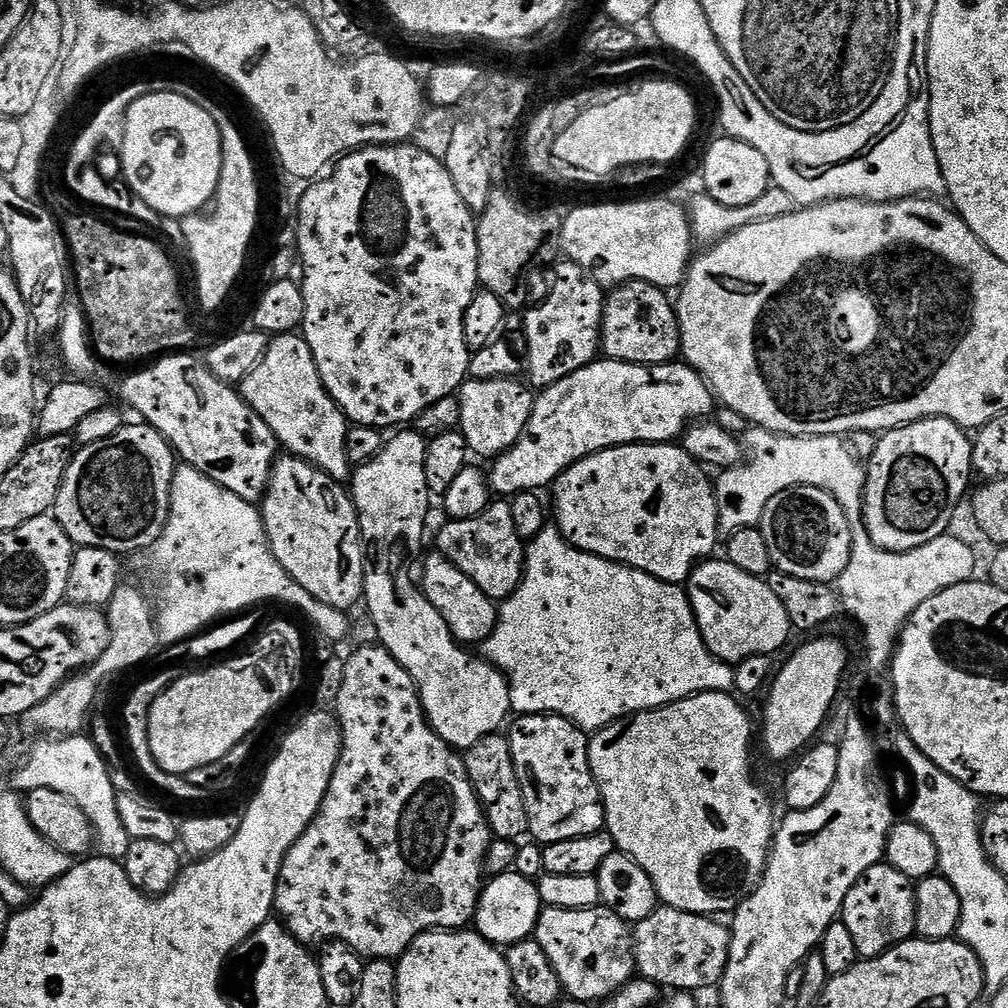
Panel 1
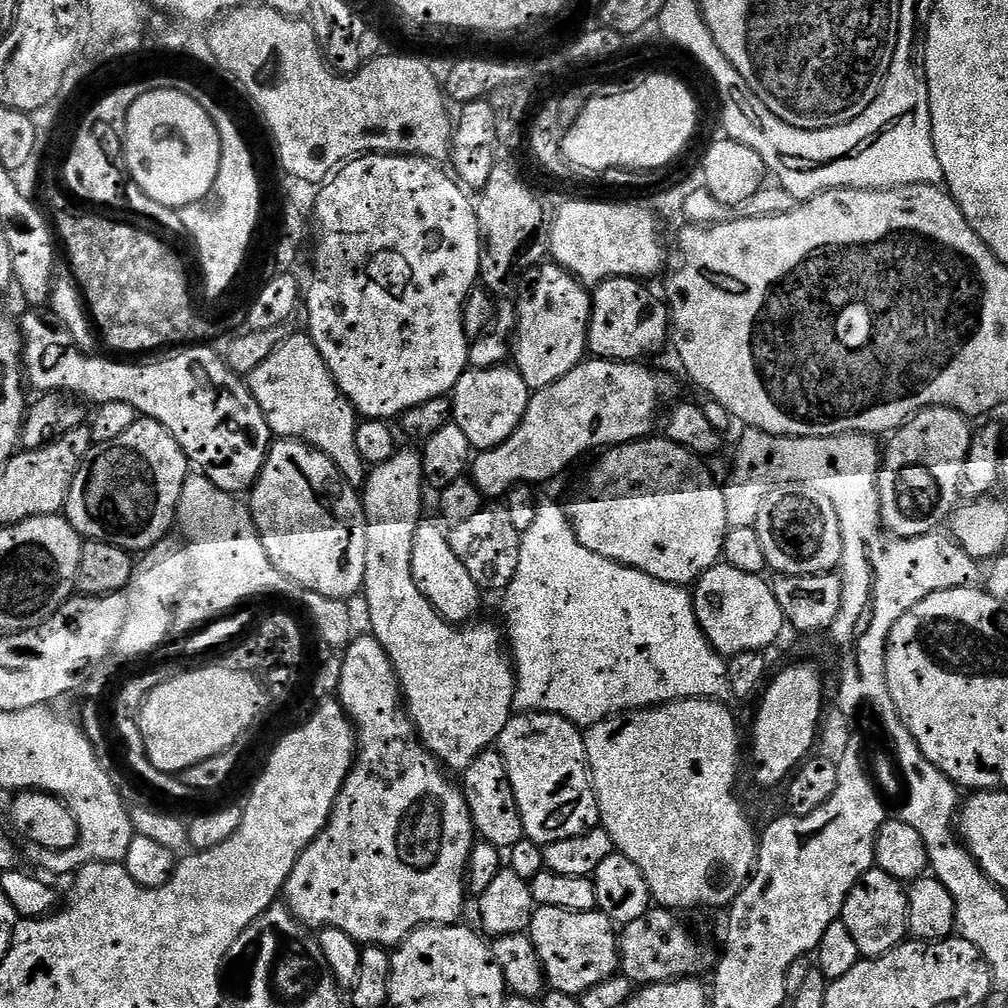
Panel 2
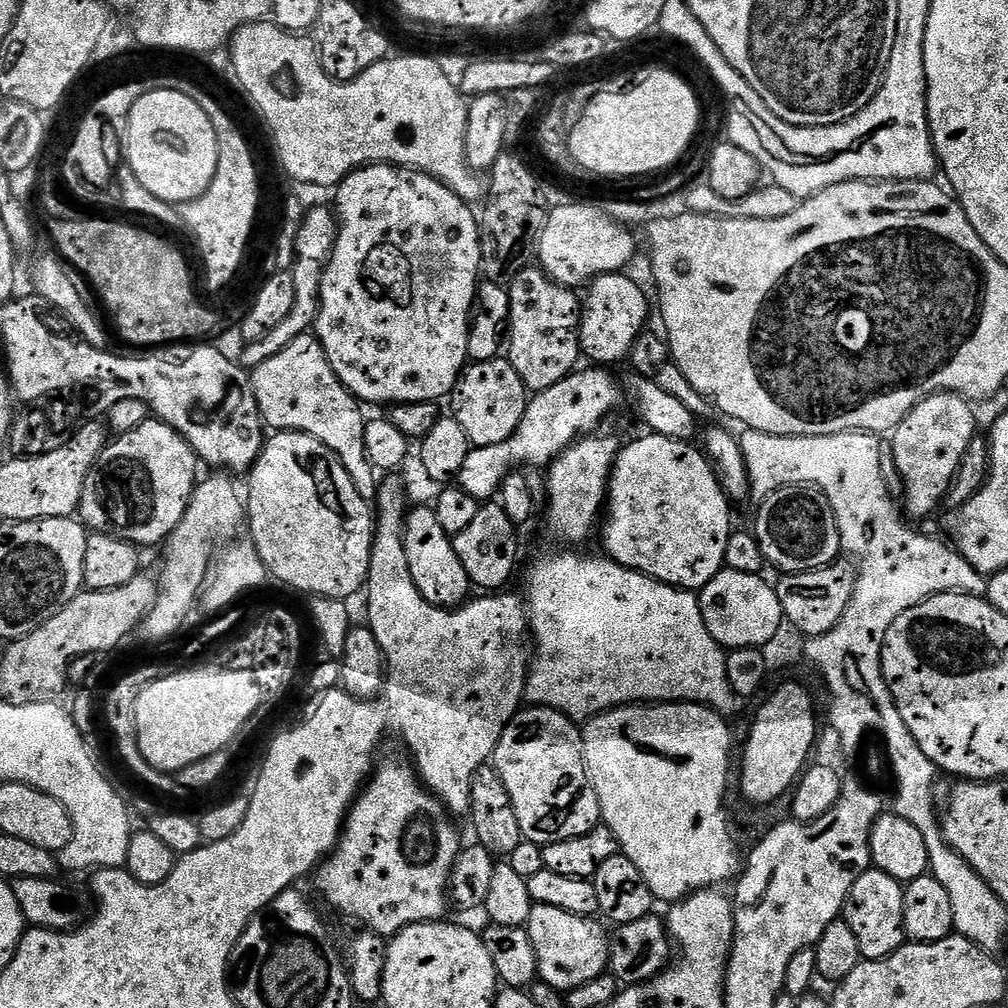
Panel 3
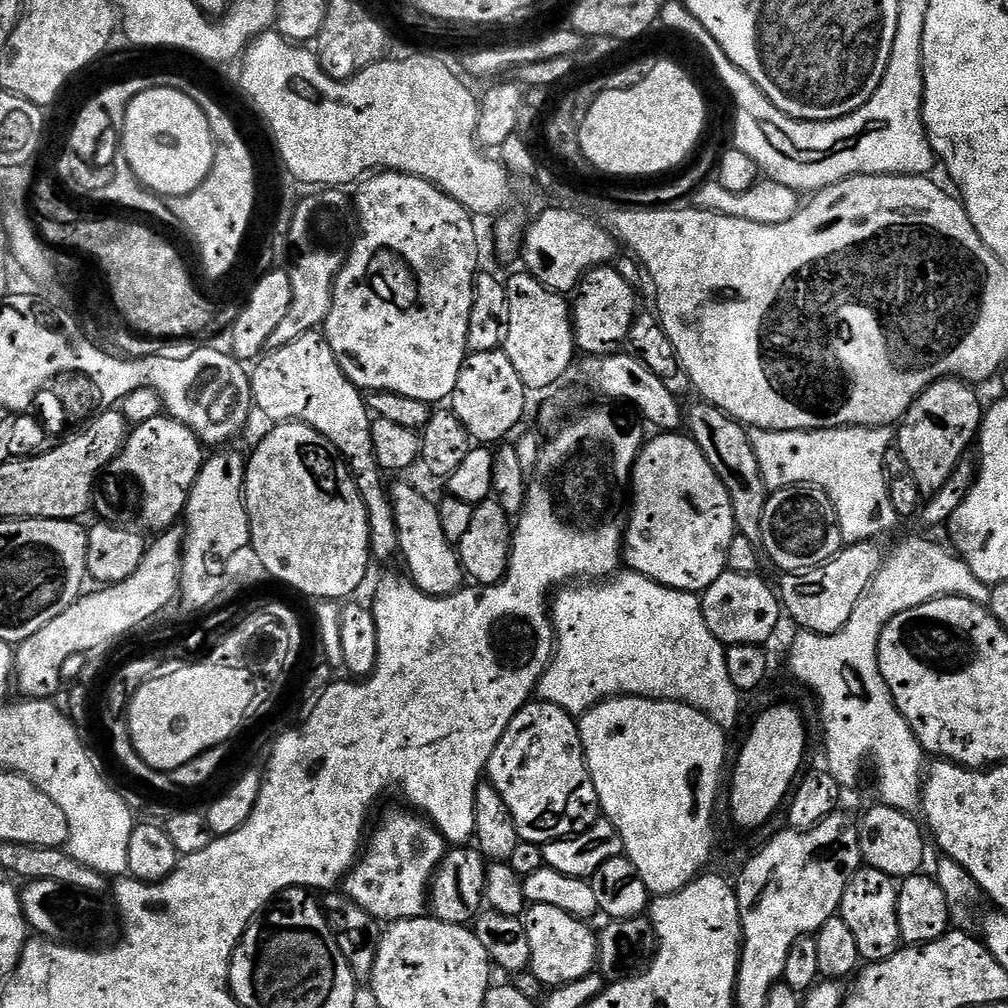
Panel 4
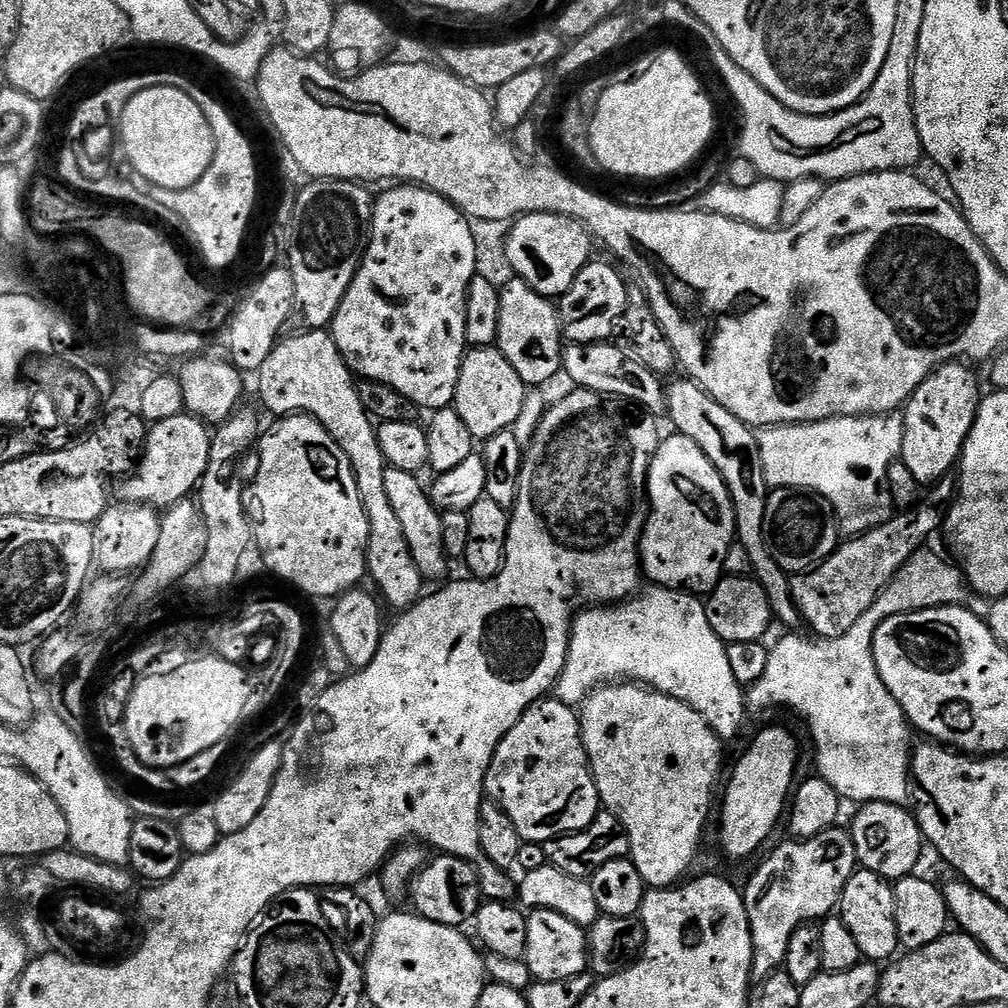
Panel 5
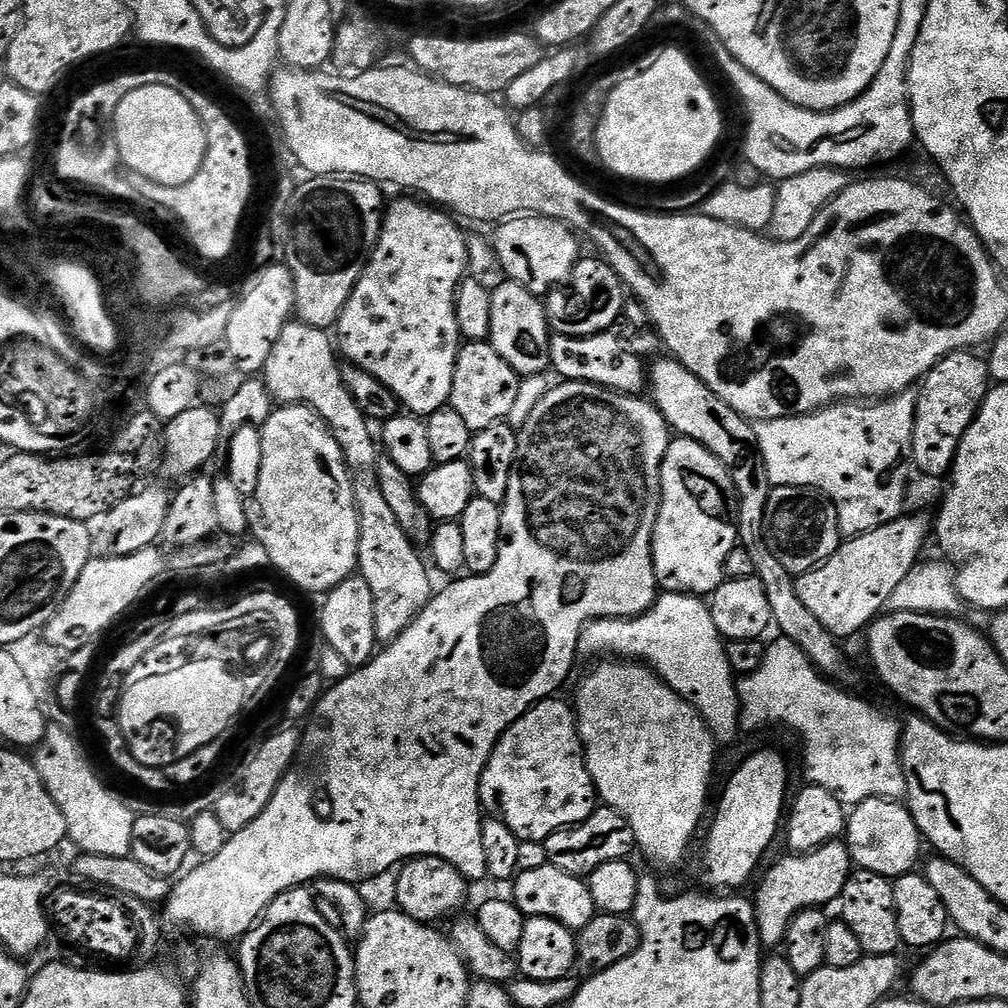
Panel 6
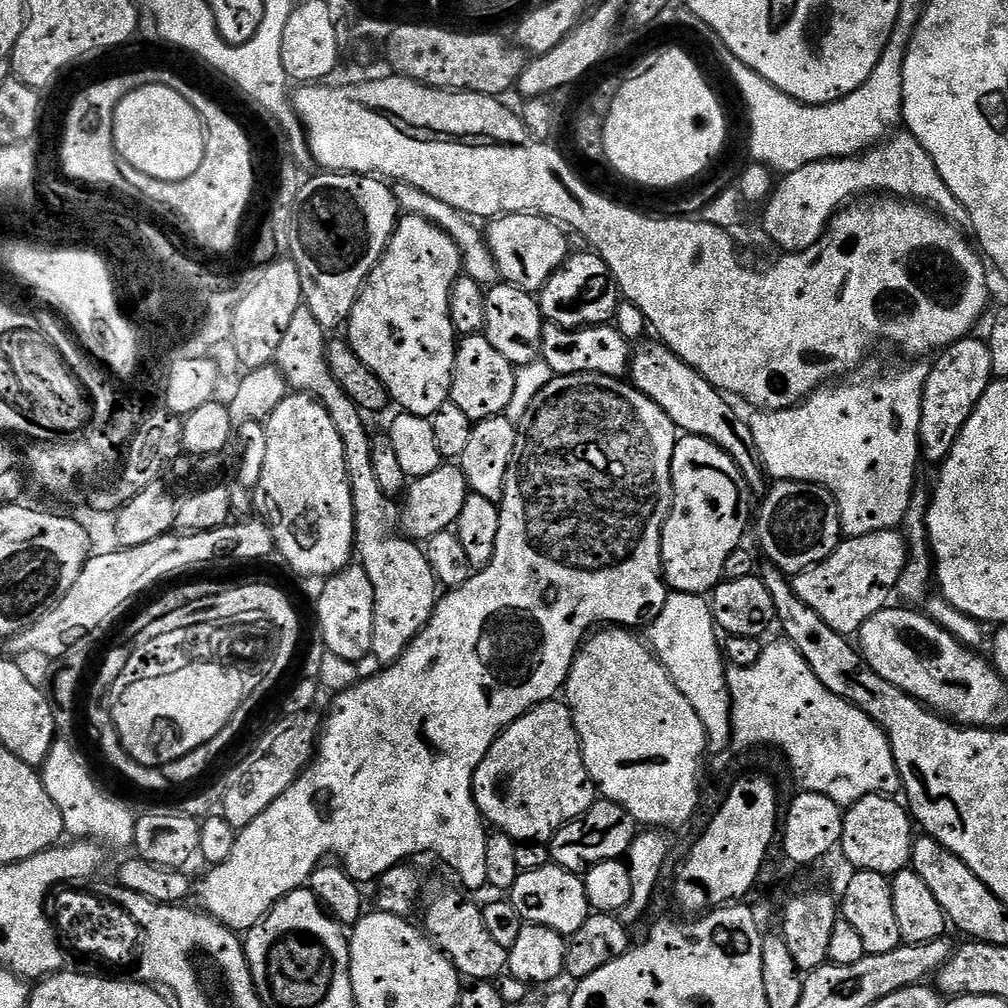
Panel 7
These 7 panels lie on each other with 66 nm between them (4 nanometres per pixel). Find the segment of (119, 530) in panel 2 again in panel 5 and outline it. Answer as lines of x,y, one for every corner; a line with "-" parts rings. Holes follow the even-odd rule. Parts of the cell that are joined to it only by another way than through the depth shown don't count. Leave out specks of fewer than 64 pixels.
191,414
155,421
148,429
144,451
134,471
123,481
124,500
129,505
149,505
156,510
167,510
180,500
189,499
204,476
212,438
209,425

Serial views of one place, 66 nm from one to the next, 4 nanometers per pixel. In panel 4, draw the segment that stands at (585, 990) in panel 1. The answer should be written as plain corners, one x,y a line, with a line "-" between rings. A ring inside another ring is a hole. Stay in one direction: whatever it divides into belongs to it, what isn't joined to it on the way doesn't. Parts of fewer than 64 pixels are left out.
533,904
525,911
523,917
526,926
526,938
530,938
530,970
538,977
541,984
555,986
566,982
578,982
578,978
586,978
596,967
595,931
587,928
583,919
566,914
566,910
558,910
558,906
542,906

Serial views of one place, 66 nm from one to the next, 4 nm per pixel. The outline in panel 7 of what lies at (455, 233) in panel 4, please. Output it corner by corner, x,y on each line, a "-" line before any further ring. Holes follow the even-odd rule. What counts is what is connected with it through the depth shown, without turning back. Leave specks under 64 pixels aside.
401,215
396,229
384,251
383,258
368,275
368,281
354,302
346,325
348,345
382,378
389,397
401,405
403,411
415,416
431,417
438,406
445,404
452,394
452,375
458,334
450,322
450,294
454,282
462,275
462,261
456,244
435,224
421,216

